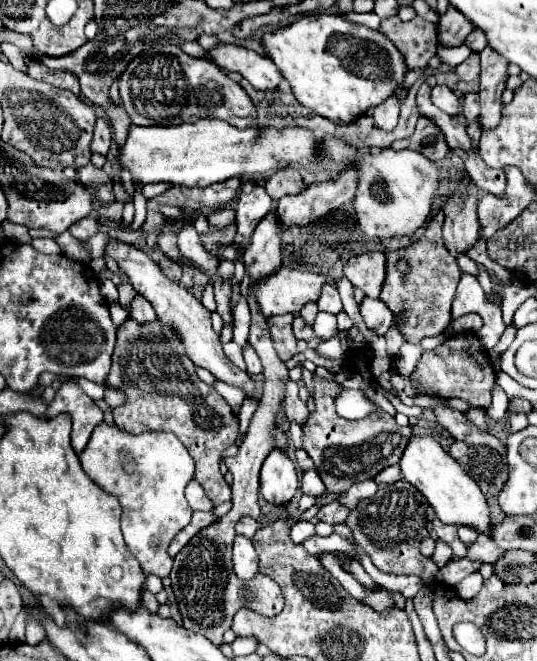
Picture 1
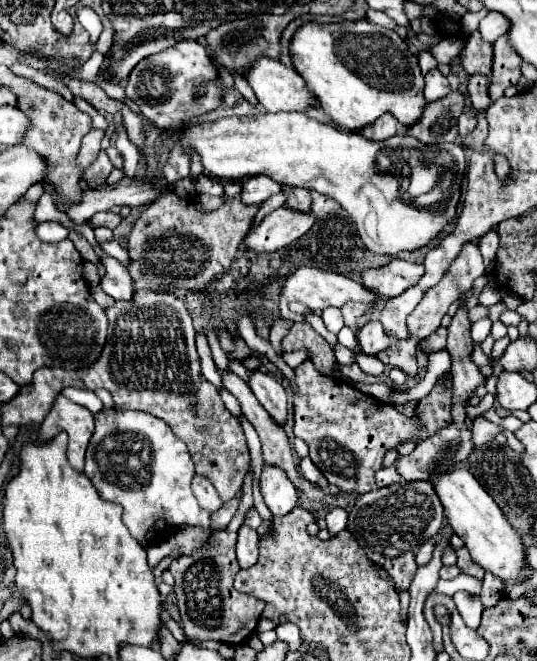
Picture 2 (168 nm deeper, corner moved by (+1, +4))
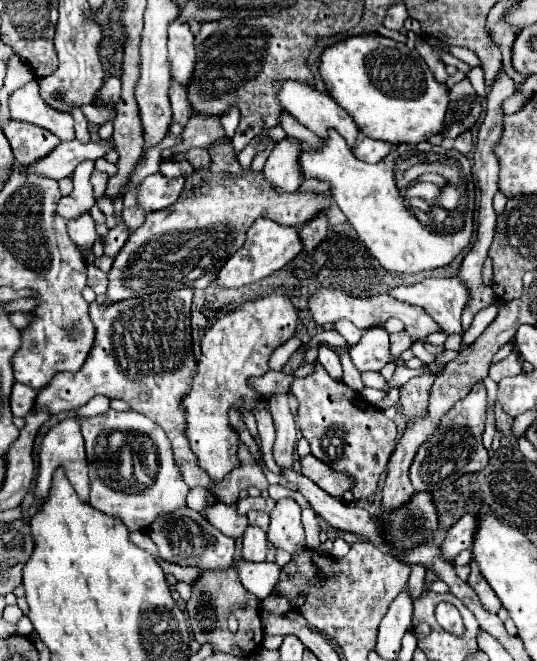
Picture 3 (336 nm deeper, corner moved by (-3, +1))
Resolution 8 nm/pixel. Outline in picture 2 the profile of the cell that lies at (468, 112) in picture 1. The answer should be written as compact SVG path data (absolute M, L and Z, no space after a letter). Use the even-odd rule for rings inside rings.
M465 111L465 113L459 117L459 137L465 137L469 131L475 129L475 125L477 125L477 119L475 119L469 111Z

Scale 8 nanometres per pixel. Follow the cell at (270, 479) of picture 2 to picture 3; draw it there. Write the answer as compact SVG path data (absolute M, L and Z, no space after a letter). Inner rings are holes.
M281 498L271 512L271 524L267 530L267 540L273 546L287 552L295 552L305 546L305 534L301 526L301 506L293 498Z

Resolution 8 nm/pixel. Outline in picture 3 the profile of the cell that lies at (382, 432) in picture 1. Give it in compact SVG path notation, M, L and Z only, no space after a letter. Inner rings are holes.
M313 362L313 374L297 378L291 386L299 408L301 434L311 444L311 454L337 472L353 478L353 496L357 500L369 498L377 492L379 476L383 474L389 454L395 448L397 428L377 406L369 404L359 392L351 390L339 380L333 380L319 362Z

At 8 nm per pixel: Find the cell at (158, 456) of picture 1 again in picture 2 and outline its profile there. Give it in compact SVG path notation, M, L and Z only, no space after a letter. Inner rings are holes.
M101 409L95 415L95 431L87 447L85 475L89 477L101 499L119 503L123 507L123 523L141 545L149 545L163 531L179 527L183 523L201 525L205 529L209 529L211 525L211 511L201 509L191 493L191 479L195 475L195 467L187 445L173 435L169 425L149 413Z

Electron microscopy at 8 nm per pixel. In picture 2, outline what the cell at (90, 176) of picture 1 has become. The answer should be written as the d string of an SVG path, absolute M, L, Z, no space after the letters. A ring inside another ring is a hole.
M101 151L99 157L97 157L97 159L89 165L89 169L85 171L83 179L87 181L87 185L89 185L91 189L99 189L99 187L105 185L105 181L107 181L107 177L109 177L111 169L113 169L113 165L111 165L107 153Z

